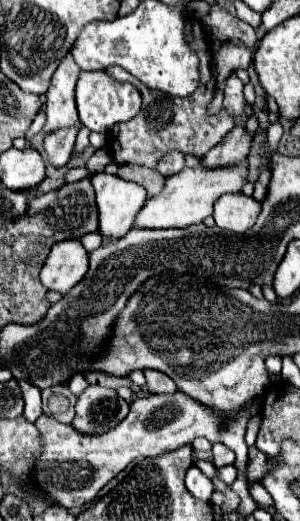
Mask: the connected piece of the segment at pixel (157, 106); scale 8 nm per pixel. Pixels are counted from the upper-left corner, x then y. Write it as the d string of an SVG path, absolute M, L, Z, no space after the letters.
M188 18L186 26L184 26L184 36L186 36L188 46L200 58L200 84L198 84L196 92L190 94L188 98L170 98L170 96L162 96L158 92L152 92L138 78L130 76L124 68L110 66L106 70L114 80L130 82L142 94L142 110L132 120L116 124L114 130L112 130L112 138L110 138L108 146L112 150L114 162L152 168L152 166L156 166L156 162L168 150L180 150L184 154L196 154L196 156L202 158L210 150L210 146L216 146L222 140L222 136L226 136L234 128L234 120L226 114L224 109L220 111L220 114L216 114L216 116L210 116L210 118L206 116L206 106L212 100L214 84L216 82L214 82L214 76L212 76L212 48L210 48L210 38L206 38L206 32L202 30L200 20Z

